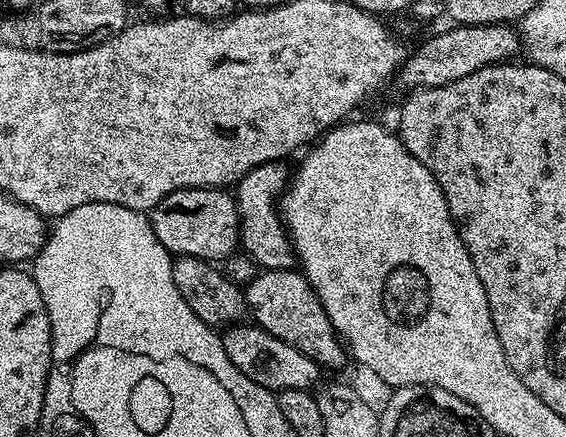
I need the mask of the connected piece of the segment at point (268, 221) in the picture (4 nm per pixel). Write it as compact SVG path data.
M283 161L257 165L239 179L233 191L235 204L239 206L239 242L242 250L260 268L268 271L290 271L297 263L295 247L291 244L287 225L277 206L289 186L287 165Z

